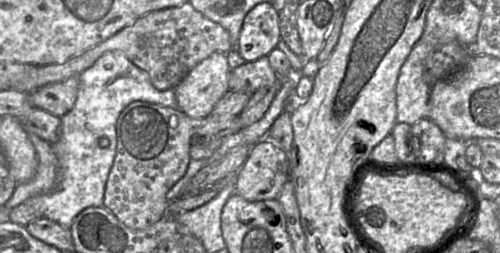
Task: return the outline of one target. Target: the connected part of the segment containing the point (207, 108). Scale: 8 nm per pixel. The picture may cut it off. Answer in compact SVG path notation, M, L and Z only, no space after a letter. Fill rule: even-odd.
M214 52L202 60L175 87L178 108L191 118L209 116L217 102L229 91L228 79L230 71L226 53Z

